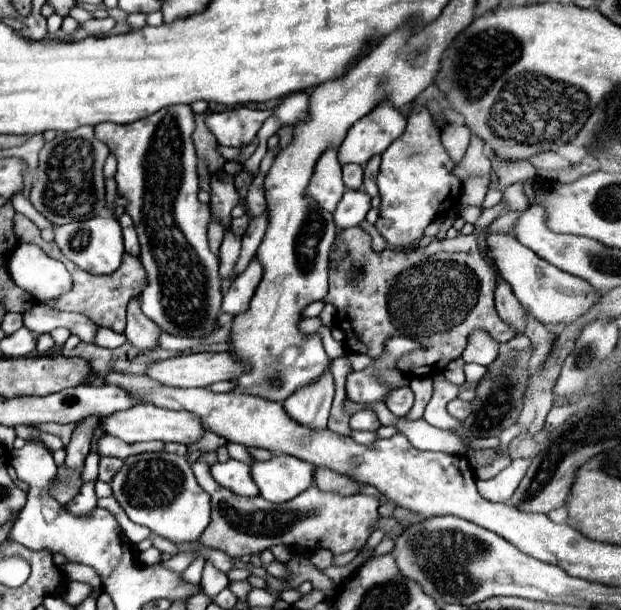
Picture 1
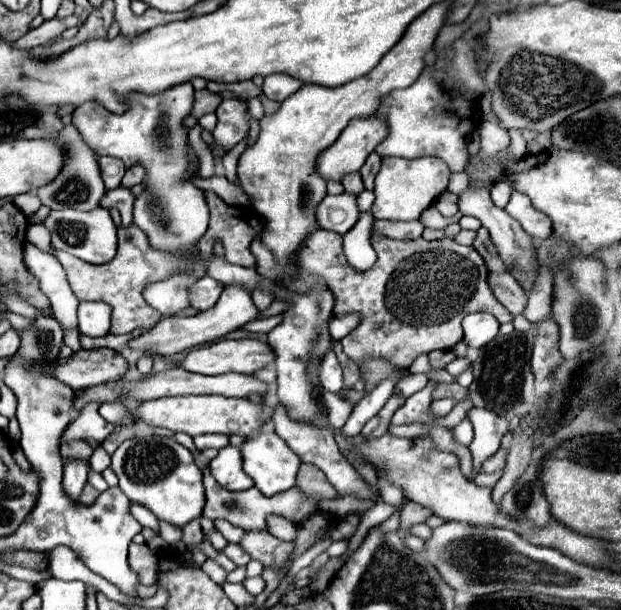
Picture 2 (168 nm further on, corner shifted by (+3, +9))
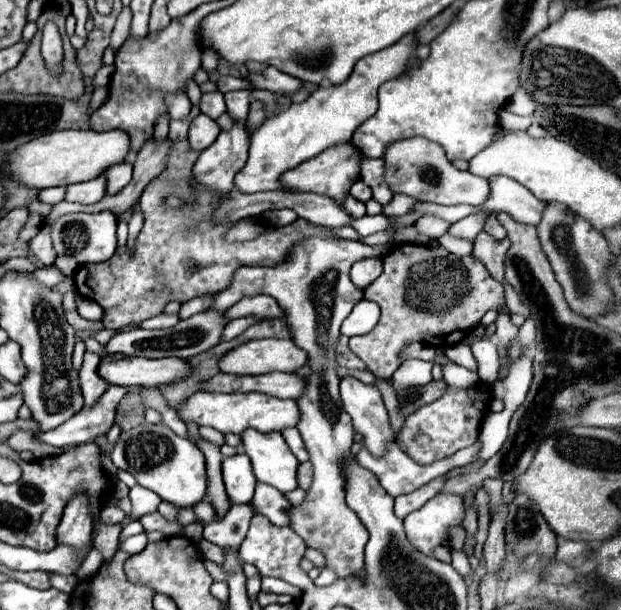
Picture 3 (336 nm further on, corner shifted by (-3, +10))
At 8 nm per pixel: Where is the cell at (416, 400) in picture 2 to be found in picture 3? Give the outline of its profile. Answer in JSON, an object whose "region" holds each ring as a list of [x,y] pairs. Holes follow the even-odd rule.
{"region":[[[479,382],[467,390],[459,390],[453,386],[447,386],[447,392],[431,404],[421,406],[415,410],[409,418],[406,418],[403,428],[396,436],[396,443],[417,464],[431,464],[443,458],[453,456],[457,450],[471,446],[477,436],[483,422],[483,416],[489,410],[491,404],[491,386],[485,382]]]}

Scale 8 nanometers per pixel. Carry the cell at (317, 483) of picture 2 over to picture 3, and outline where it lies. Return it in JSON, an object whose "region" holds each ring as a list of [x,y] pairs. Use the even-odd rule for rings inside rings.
{"region":[[[309,462],[299,464],[299,468],[297,468],[297,482],[299,482],[301,490],[309,490],[309,486],[313,482],[313,468],[311,468]]]}

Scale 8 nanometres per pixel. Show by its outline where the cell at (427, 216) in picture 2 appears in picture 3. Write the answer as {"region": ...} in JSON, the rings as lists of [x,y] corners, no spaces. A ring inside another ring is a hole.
{"region":[[[423,216],[423,218],[419,218],[413,226],[417,228],[419,234],[423,234],[423,236],[427,236],[427,238],[435,238],[435,240],[437,240],[439,236],[443,236],[443,234],[447,232],[447,228],[449,228],[449,224],[447,224],[445,220],[435,218],[435,216]]]}

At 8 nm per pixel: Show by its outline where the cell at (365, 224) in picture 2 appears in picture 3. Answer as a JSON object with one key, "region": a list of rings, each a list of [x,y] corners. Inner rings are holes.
{"region":[[[365,258],[353,264],[351,268],[351,282],[359,288],[365,290],[383,270],[383,264],[379,258]]]}

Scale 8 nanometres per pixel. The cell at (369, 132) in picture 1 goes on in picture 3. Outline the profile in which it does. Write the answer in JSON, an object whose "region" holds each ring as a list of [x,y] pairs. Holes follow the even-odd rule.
{"region":[[[351,142],[349,144],[337,144],[315,158],[295,166],[293,170],[287,170],[283,174],[283,188],[289,192],[315,192],[333,198],[337,204],[341,204],[349,196],[349,188],[353,182],[359,180],[359,170],[361,170],[361,152],[355,148]]]}

